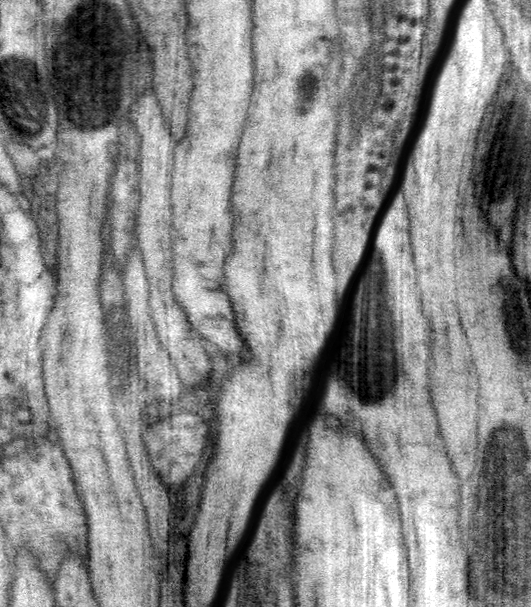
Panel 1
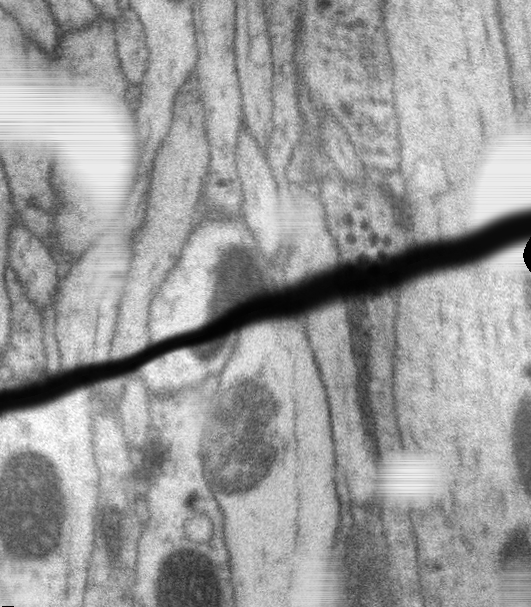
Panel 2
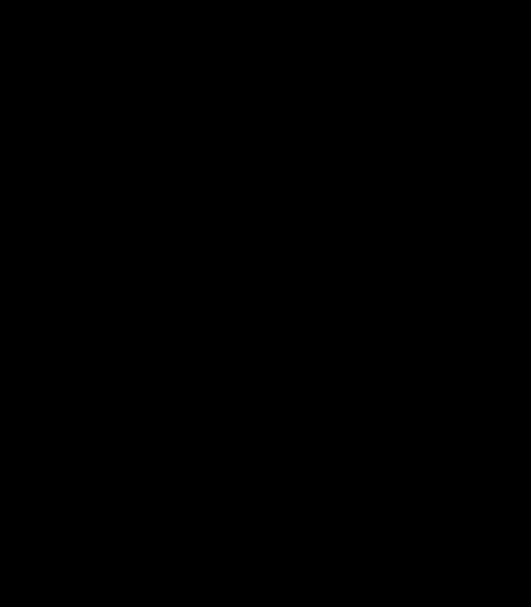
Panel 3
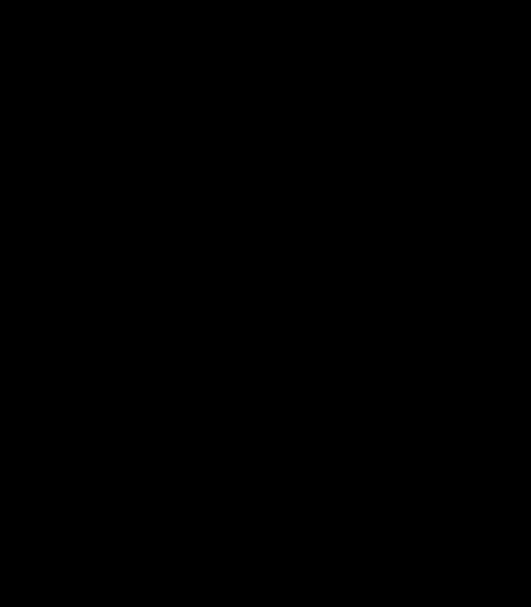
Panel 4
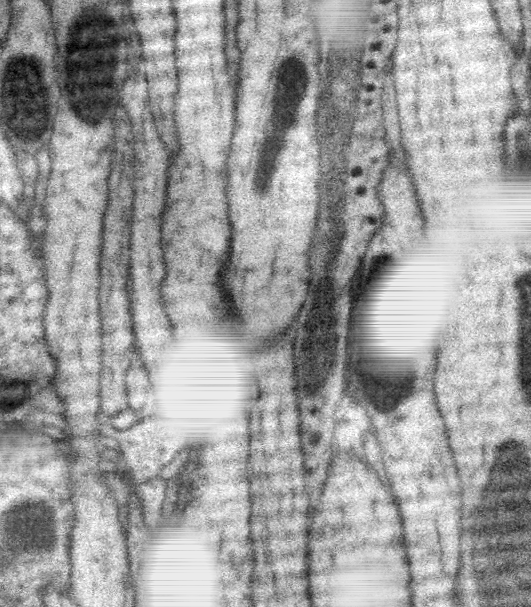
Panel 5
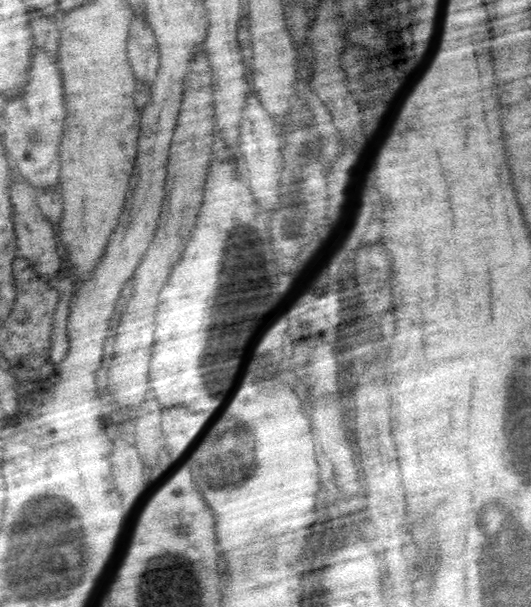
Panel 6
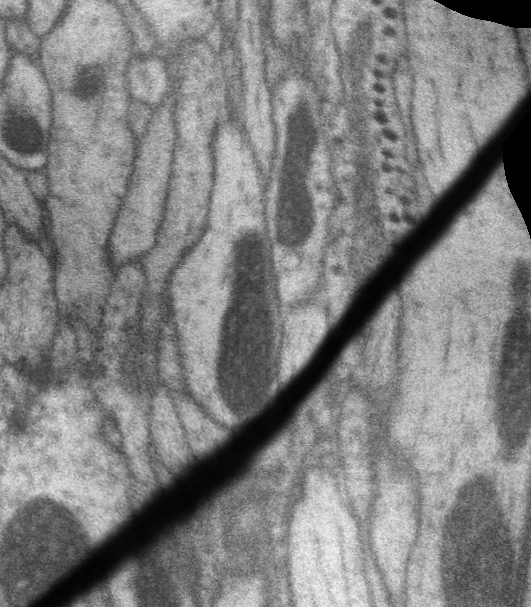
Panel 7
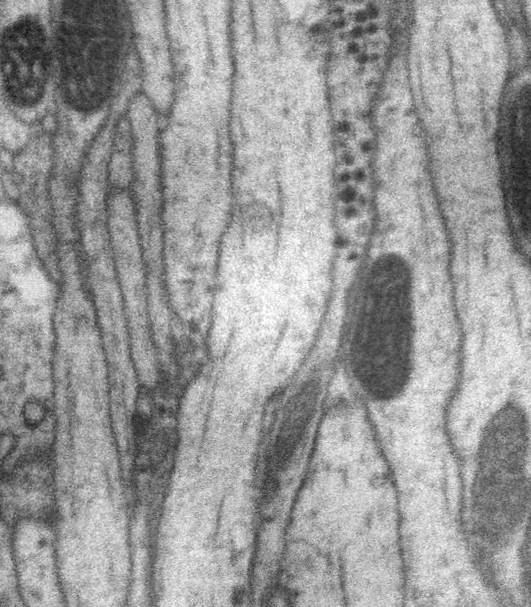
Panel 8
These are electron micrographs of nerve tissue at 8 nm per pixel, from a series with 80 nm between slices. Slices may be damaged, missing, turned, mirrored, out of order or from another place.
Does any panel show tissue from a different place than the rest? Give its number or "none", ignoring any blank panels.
none

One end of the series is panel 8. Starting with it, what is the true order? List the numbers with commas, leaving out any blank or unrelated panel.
8, 1, 5, 7, 6, 2

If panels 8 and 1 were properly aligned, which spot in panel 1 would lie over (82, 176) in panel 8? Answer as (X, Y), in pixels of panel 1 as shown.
(93, 189)

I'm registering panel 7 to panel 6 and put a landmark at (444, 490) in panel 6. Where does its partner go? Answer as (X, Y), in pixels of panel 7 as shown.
(422, 481)

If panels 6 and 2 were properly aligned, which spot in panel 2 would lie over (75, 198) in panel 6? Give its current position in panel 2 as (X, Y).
(59, 201)

